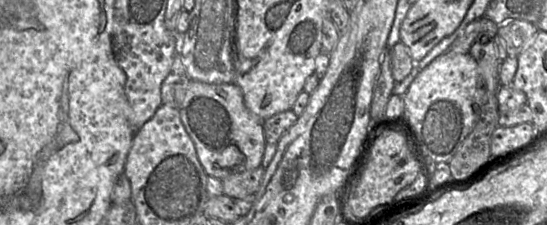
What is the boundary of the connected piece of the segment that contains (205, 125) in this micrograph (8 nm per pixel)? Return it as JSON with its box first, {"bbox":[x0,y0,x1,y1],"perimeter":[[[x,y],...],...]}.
{"bbox":[179,79,266,180],"perimeter":[[[190,79],[179,112],[181,121],[194,143],[199,162],[208,176],[224,180],[232,174],[261,166],[266,145],[262,120],[248,110],[243,93],[235,83],[207,84]]]}

